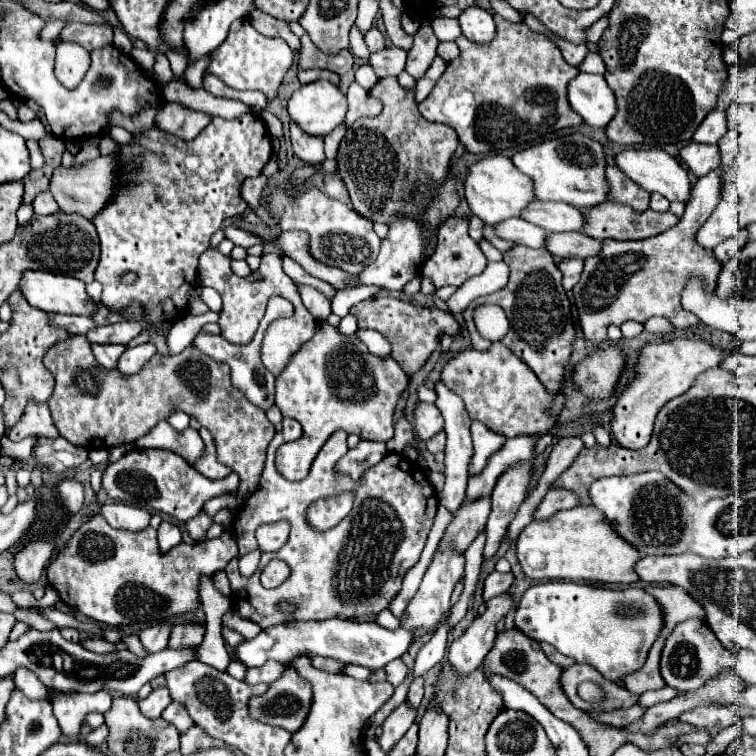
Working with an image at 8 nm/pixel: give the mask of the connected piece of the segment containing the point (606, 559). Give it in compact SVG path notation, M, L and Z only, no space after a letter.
M575 506L571 510L557 512L545 522L531 522L517 538L517 558L525 574L533 580L595 580L633 584L639 580L633 566L641 558L641 552L615 532L613 524L603 518L603 512L593 506Z

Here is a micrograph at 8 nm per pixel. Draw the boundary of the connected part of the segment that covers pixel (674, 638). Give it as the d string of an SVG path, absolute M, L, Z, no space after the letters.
M691 618L677 624L669 634L669 644L665 644L661 654L661 676L667 686L679 692L697 690L715 676L719 676L723 670L735 670L735 668L737 668L735 654L723 648L715 638L715 634L699 618Z

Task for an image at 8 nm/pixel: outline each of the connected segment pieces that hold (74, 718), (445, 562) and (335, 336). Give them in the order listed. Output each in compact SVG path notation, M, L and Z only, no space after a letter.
M99 690L95 694L59 694L51 698L53 714L59 720L63 736L77 736L81 732L81 722L89 712L107 712L111 708L111 692Z
M443 548L443 550L437 550L423 580L421 580L421 586L417 590L417 594L413 596L413 600L409 602L407 610L405 610L405 620L401 622L403 628L407 630L419 630L419 628L431 628L439 624L443 618L449 616L449 608L451 608L451 592L455 588L455 584L463 578L463 572L465 572L465 560L463 560L463 554L457 552L455 548Z
M319 322L315 336L307 344L303 344L303 348L293 356L289 366L277 378L275 404L281 408L285 418L295 418L303 426L303 438L299 438L297 442L283 444L283 448L277 450L275 458L277 472L287 480L303 480L321 446L337 430L343 430L347 434L357 434L363 440L379 440L379 442L391 440L395 434L393 414L403 390L407 388L407 382L409 378L393 358L381 360L373 356L357 336L343 336L339 334L337 328L329 326L327 322Z

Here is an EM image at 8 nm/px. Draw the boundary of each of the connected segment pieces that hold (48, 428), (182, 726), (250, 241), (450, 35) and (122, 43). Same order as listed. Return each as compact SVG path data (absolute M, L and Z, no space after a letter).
M31 400L31 404L27 404L27 408L23 412L23 418L19 420L19 424L11 426L5 432L5 436L9 440L13 440L13 442L19 442L25 436L33 436L33 434L41 434L41 436L47 436L47 438L57 438L59 436L57 430L55 430L55 426L53 426L47 402L39 404L39 402Z
M169 704L163 710L163 720L171 722L179 732L187 732L193 726L193 720L187 716L187 710L181 704Z
M235 226L225 228L225 238L229 238L235 246L243 246L243 248L251 248L251 246L255 246L255 244L265 244L265 242L267 242L267 240L263 240L263 238L257 236L257 234L245 232L245 230L235 228Z
M437 17L436 26L432 27L433 31L440 42L455 41L461 36L461 28L457 20L451 20L447 17Z
M119 28L113 29L113 45L126 54L129 54L133 48L129 36Z

